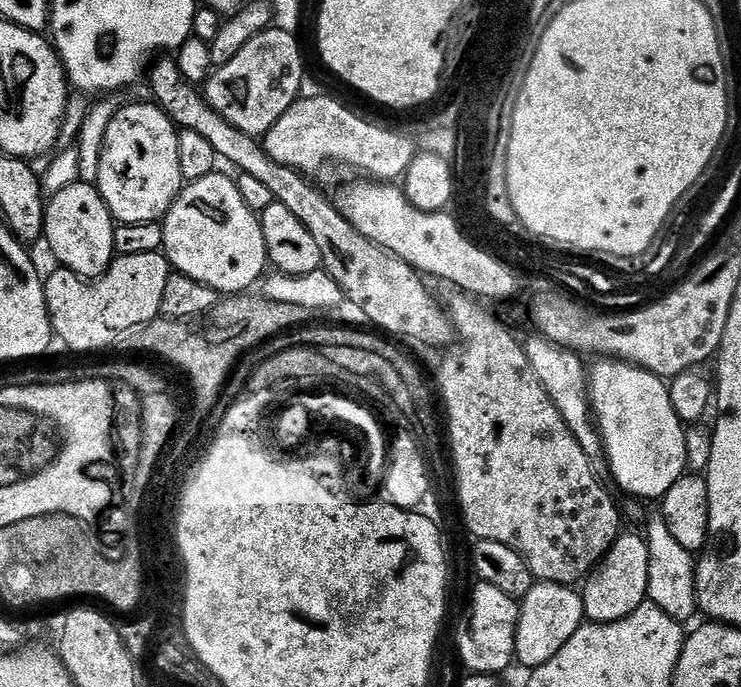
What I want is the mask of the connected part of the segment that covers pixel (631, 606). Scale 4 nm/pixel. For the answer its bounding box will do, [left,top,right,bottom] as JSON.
[583,535,650,624]

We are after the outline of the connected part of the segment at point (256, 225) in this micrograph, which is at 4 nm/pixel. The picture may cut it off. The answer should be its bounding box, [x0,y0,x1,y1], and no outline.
[162,170,269,294]

